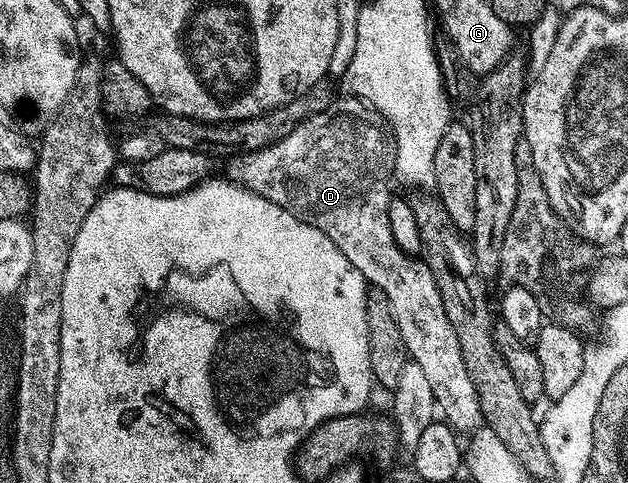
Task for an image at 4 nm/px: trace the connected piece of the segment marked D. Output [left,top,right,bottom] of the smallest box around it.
[228,96,483,432]

